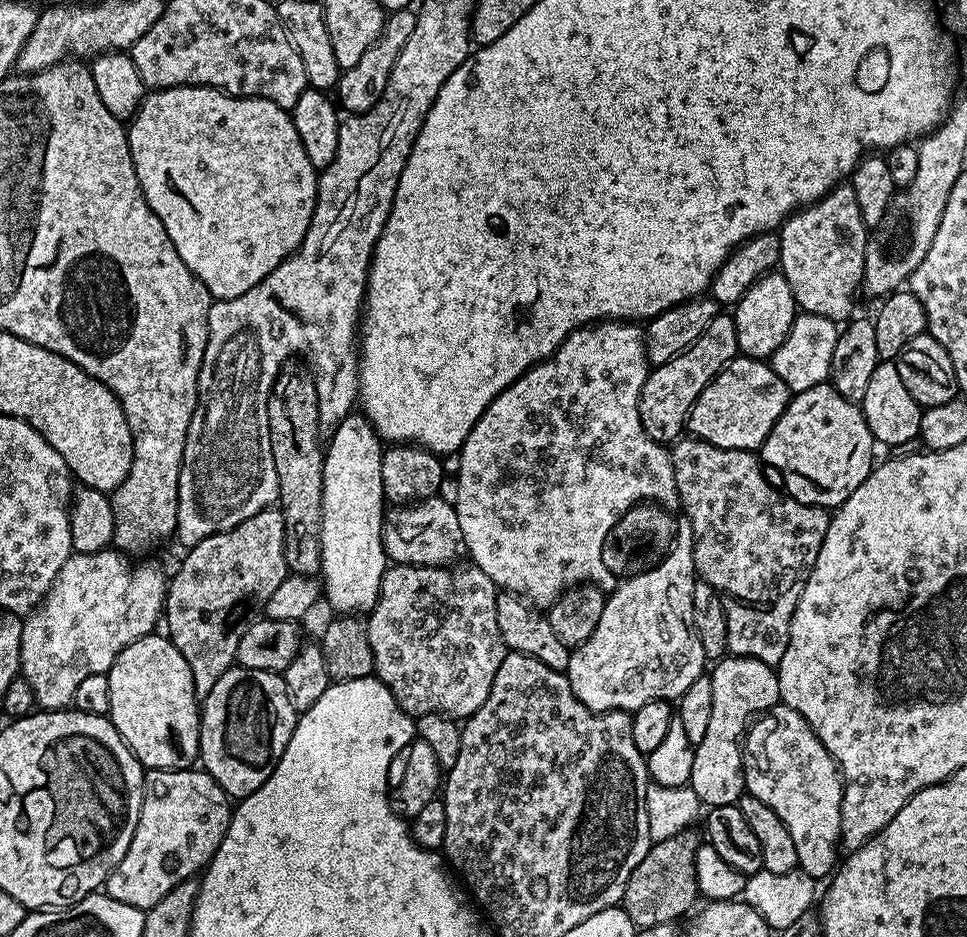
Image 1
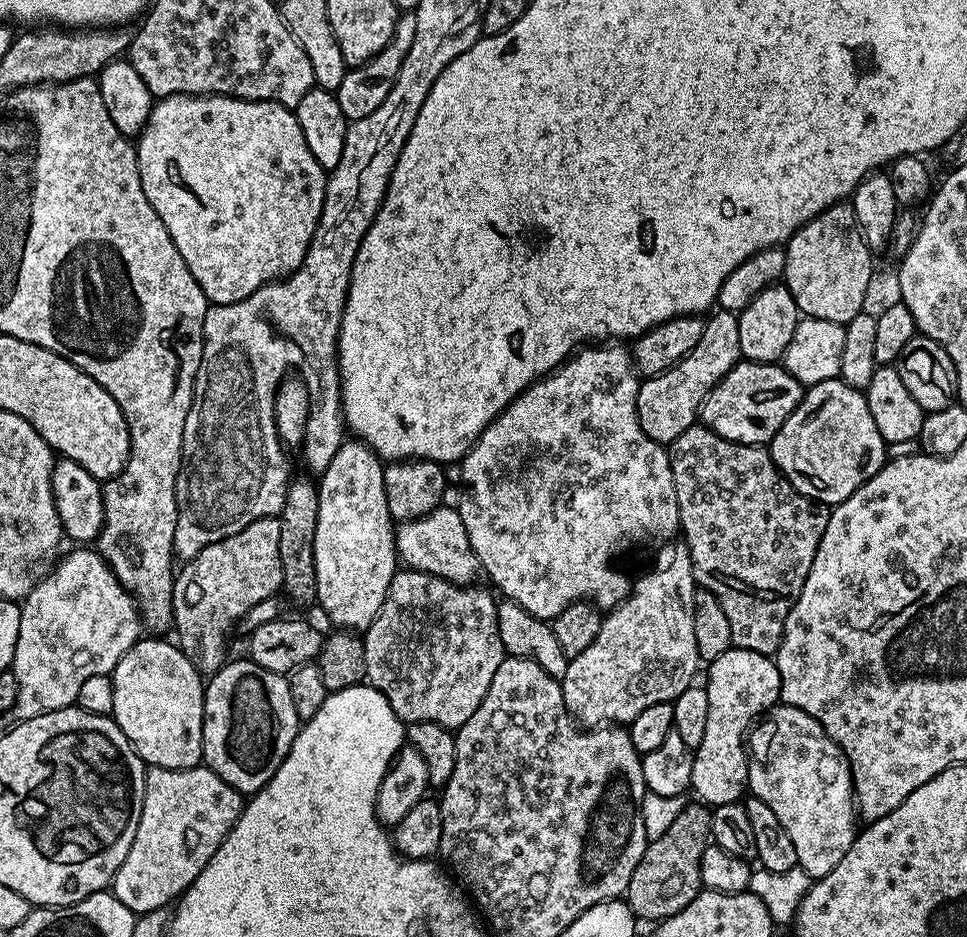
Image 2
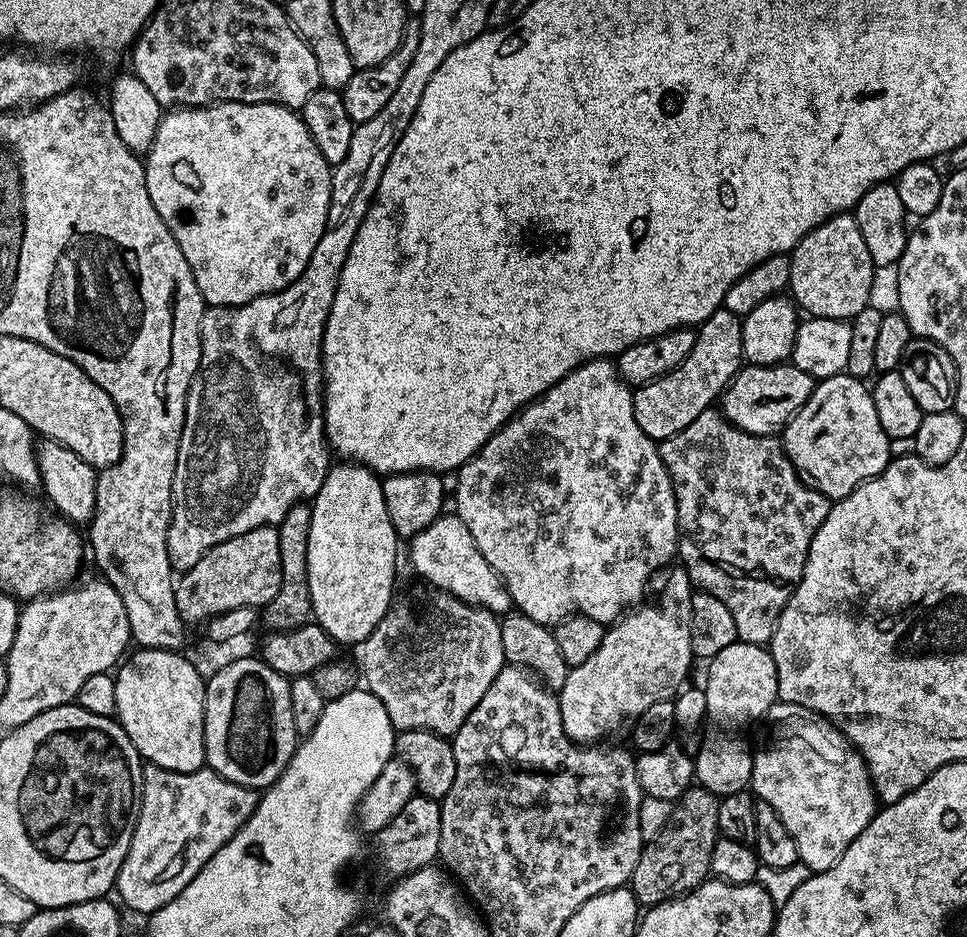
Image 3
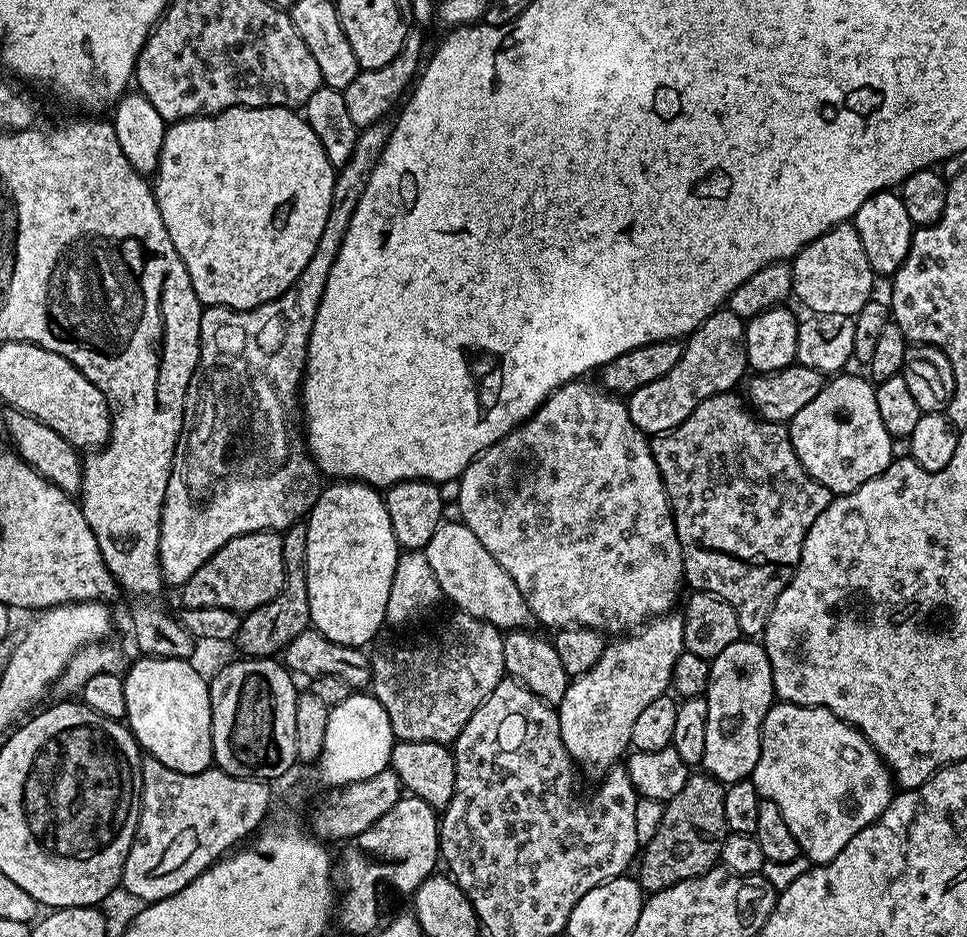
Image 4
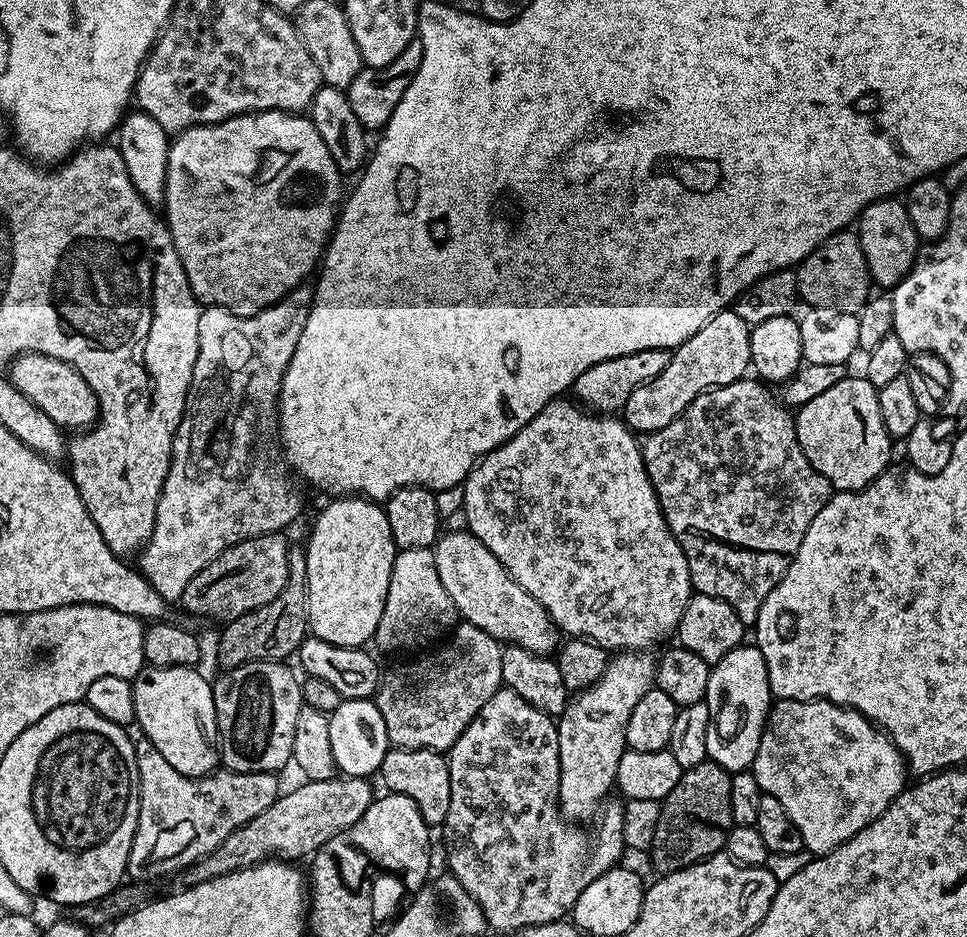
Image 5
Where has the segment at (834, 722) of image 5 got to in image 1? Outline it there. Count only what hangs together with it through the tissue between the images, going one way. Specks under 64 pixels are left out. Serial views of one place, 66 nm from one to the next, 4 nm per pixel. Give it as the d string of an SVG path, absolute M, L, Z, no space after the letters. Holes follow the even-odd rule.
M781 702L775 708L768 709L747 729L746 743L742 751L744 786L747 795L766 802L766 806L770 806L770 810L774 810L774 814L782 818L798 850L798 868L812 876L816 882L831 877L838 864L836 848L838 849L840 844L840 807L844 781L840 779L840 769L837 768L832 755L826 750L826 746L822 746L822 742L814 734L814 730L810 730L802 714L790 710Z

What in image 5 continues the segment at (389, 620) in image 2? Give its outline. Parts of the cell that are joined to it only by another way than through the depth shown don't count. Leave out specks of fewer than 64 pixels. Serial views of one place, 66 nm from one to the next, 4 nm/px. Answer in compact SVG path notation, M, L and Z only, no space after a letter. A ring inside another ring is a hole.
M467 622L457 623L451 636L449 644L442 645L429 656L383 669L380 689L374 699L382 714L382 722L386 722L389 745L433 748L436 752L451 749L478 710L482 710L501 688L504 653L501 641Z

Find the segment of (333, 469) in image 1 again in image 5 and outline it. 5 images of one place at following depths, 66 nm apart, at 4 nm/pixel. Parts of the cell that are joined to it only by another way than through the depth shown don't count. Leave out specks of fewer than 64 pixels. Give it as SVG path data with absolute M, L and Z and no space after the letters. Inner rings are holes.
M357 494L332 498L327 503L312 524L312 533L308 536L308 553L304 556L304 568L308 571L308 626L311 635L334 646L359 648L367 645L378 630L398 549L390 534L390 522L377 501Z

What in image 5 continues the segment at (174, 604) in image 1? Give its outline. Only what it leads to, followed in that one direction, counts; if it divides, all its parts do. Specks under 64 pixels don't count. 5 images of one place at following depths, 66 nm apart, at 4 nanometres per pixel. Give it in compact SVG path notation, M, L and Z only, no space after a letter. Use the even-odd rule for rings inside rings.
M267 532L264 536L255 536L249 540L238 542L222 554L218 554L218 558L214 558L214 562L210 562L202 571L194 574L190 586L186 586L182 597L183 611L196 618L213 616L214 619L220 620L219 622L227 622L234 619L235 616L246 614L250 610L263 604L269 604L271 600L278 598L278 594L290 583L286 537L287 535L278 532Z

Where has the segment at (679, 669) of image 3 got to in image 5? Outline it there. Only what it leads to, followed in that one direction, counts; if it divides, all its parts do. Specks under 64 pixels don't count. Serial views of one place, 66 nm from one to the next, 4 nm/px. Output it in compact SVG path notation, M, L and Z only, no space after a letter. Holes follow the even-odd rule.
M624 650L613 655L608 661L604 676L588 688L579 693L580 696L571 701L564 713L558 717L556 729L558 730L558 758L560 759L560 812L569 822L584 822L592 815L595 817L601 811L602 805L609 799L613 791L618 762L622 762L622 754L628 748L626 742L626 724L630 722L630 710L638 706L638 698L646 694L654 686L656 678L657 661L648 657L644 650Z

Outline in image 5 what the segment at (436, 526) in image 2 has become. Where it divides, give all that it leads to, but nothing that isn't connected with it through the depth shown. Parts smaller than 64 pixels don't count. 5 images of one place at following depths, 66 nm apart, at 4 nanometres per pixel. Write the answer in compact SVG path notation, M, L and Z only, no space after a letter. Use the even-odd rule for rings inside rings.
M465 530L462 532L445 531L431 549L434 566L437 567L438 578L453 600L457 613L467 623L478 626L478 630L486 630L505 645L517 644L531 652L552 654L557 651L562 636L556 623L550 618L548 611L482 546L477 536Z

